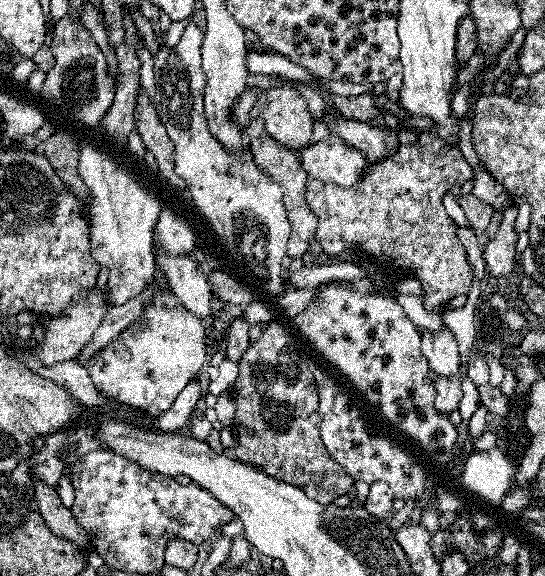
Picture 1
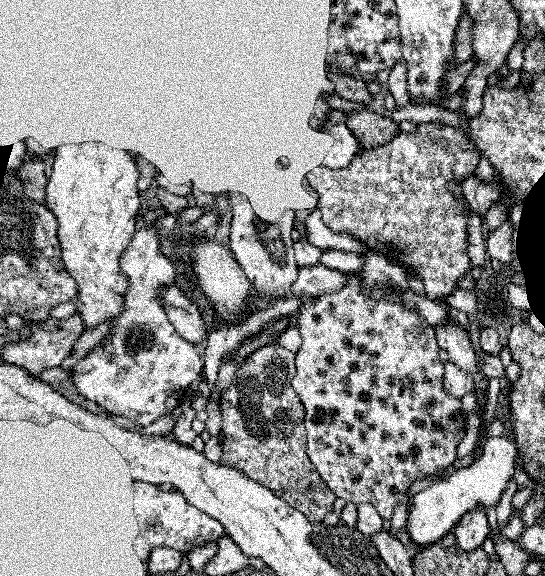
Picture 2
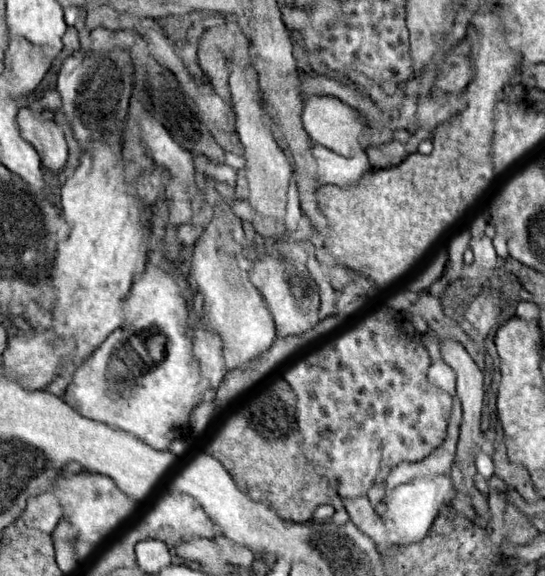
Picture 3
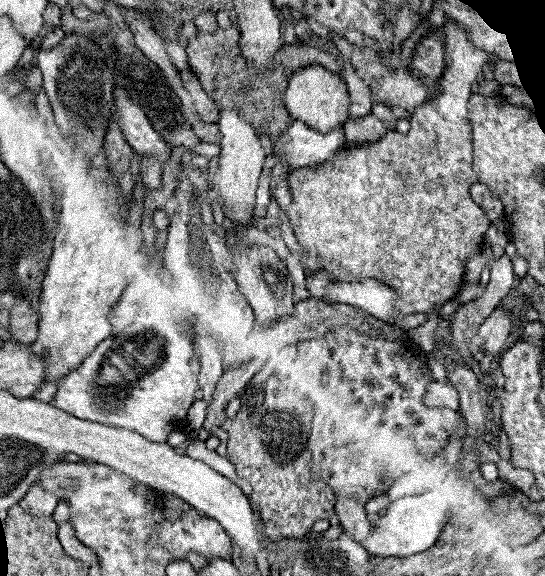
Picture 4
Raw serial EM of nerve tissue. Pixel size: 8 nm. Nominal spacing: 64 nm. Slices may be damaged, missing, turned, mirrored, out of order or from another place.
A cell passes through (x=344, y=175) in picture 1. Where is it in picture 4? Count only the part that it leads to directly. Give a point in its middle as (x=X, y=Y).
(x=298, y=148)

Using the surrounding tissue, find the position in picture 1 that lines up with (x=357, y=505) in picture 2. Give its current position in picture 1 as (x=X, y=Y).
(x=370, y=484)

